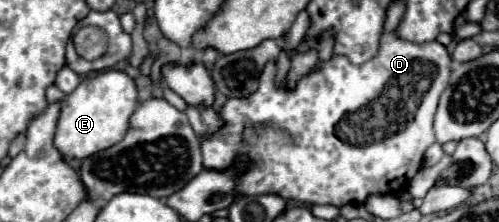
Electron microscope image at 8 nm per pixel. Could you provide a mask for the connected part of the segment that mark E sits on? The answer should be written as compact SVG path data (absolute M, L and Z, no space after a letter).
M105 70L97 76L85 78L61 104L61 116L57 122L53 144L67 160L83 160L91 154L107 150L123 140L135 106L137 88L125 72Z

